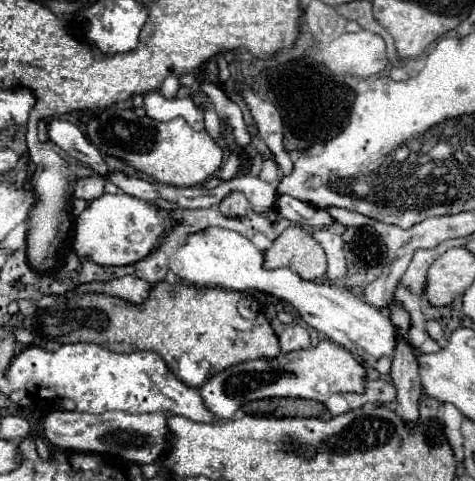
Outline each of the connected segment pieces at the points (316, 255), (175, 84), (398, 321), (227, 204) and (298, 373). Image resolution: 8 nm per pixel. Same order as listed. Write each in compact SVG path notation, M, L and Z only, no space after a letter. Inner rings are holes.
M289 226L263 254L267 270L287 266L303 280L317 280L325 276L325 252L301 226Z
M175 76L165 78L165 82L163 82L163 86L161 86L161 94L163 94L165 98L175 98L177 90L179 90L179 80L177 80Z
M391 304L391 322L395 324L395 326L399 326L399 328L409 328L409 314L407 314L407 310L403 308L403 306L399 306L399 304Z
M231 192L221 204L219 212L229 218L243 218L249 214L249 200L241 192Z
M321 340L315 348L279 354L275 358L259 358L249 360L237 366L231 366L223 372L211 376L201 388L199 394L211 414L219 420L229 420L245 402L259 400L259 398L311 398L325 402L327 394L335 392L363 392L365 382L365 366L363 360L347 352L345 348Z

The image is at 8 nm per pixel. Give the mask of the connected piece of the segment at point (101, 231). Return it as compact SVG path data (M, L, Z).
M103 194L101 198L93 200L85 212L77 216L73 250L79 254L79 258L97 262L101 266L135 264L155 248L163 230L173 224L175 222L169 216L157 218L157 208L147 206L145 200L139 200L129 194Z

